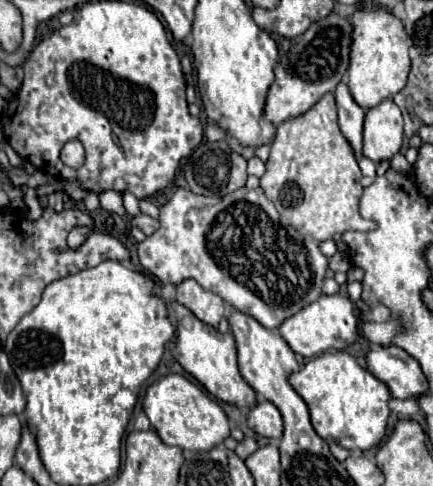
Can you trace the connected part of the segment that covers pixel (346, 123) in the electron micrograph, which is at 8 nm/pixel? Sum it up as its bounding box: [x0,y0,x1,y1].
[335,82,365,158]

